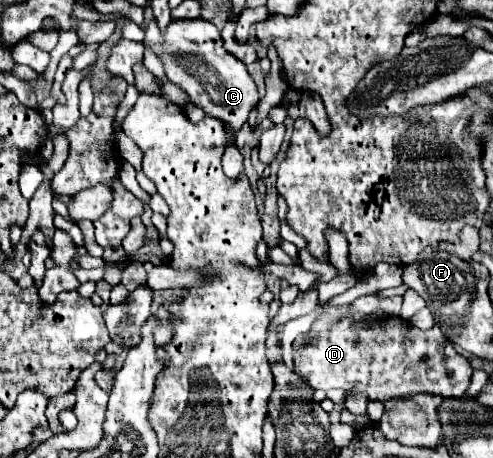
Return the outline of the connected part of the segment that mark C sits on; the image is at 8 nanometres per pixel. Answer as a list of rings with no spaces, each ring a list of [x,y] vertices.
[[[198,18],[172,20],[168,30],[160,32],[156,20],[152,20],[144,32],[146,38],[142,44],[156,52],[156,56],[164,64],[166,76],[172,82],[178,82],[188,92],[192,104],[202,108],[206,116],[222,120],[230,140],[236,140],[236,134],[248,122],[250,110],[260,102],[260,96],[254,80],[246,72],[246,66],[224,50],[218,28],[208,20]]]

